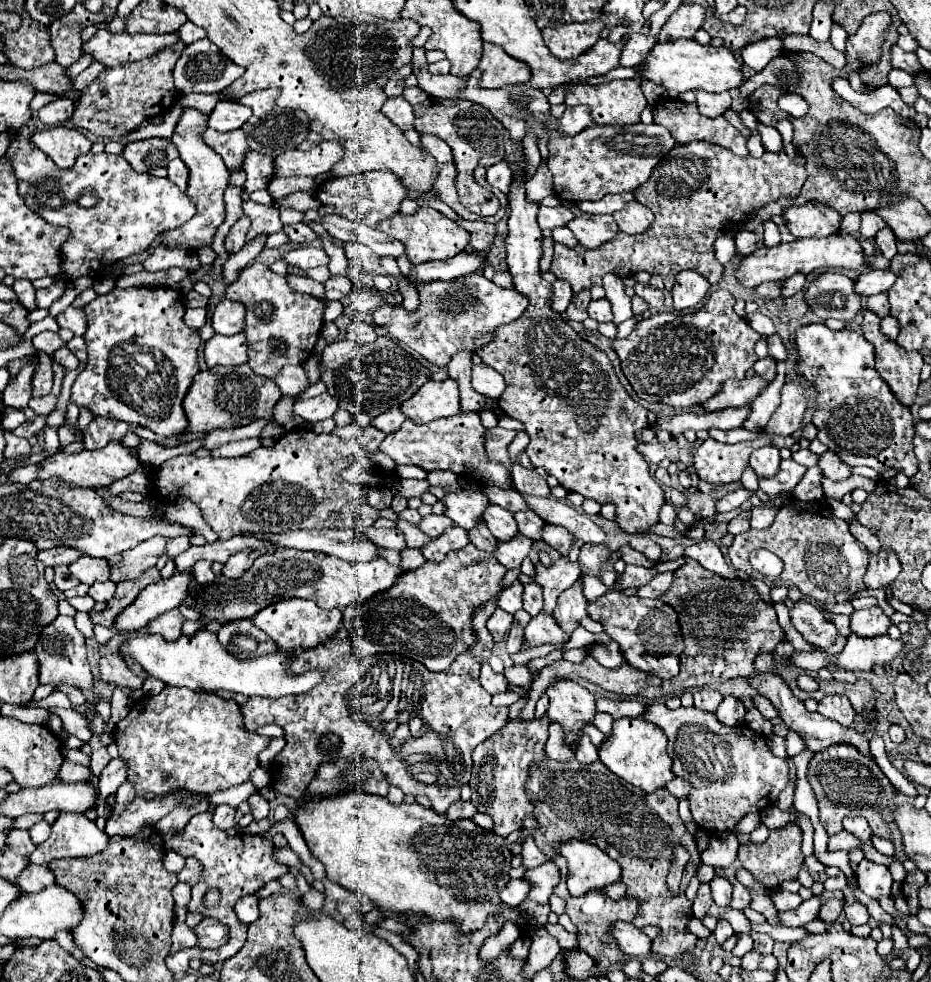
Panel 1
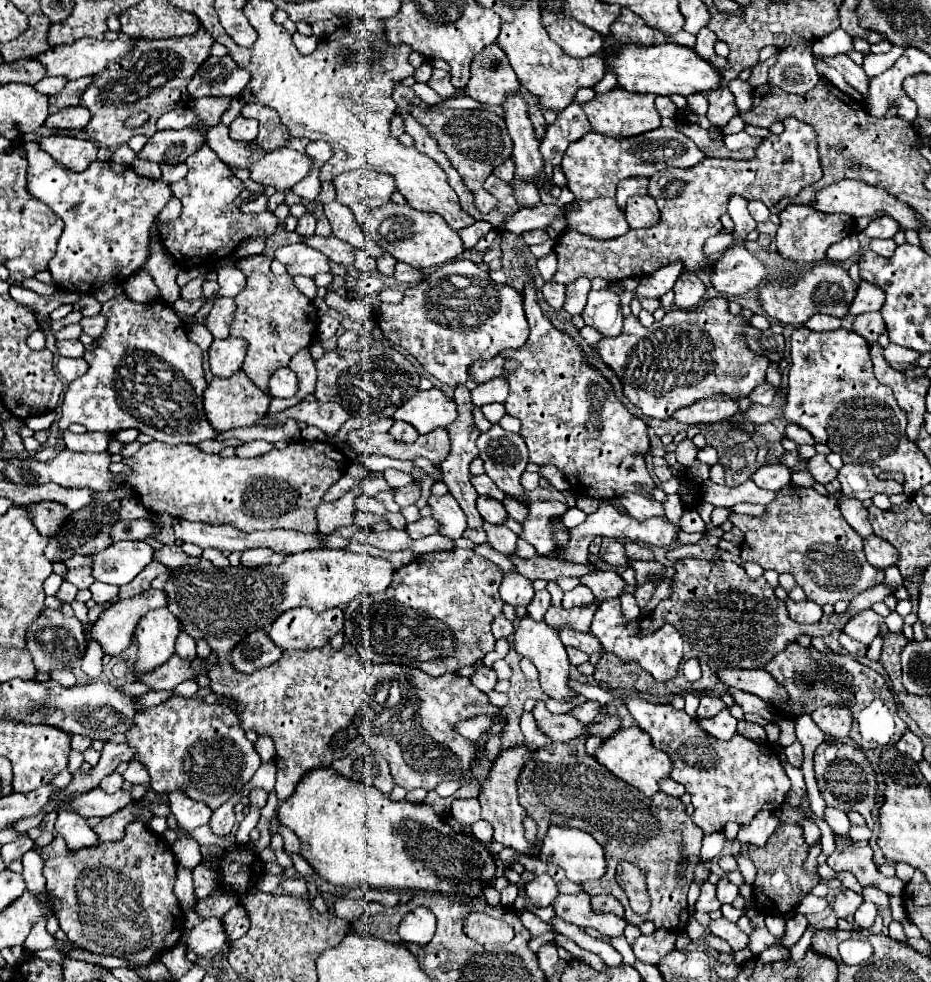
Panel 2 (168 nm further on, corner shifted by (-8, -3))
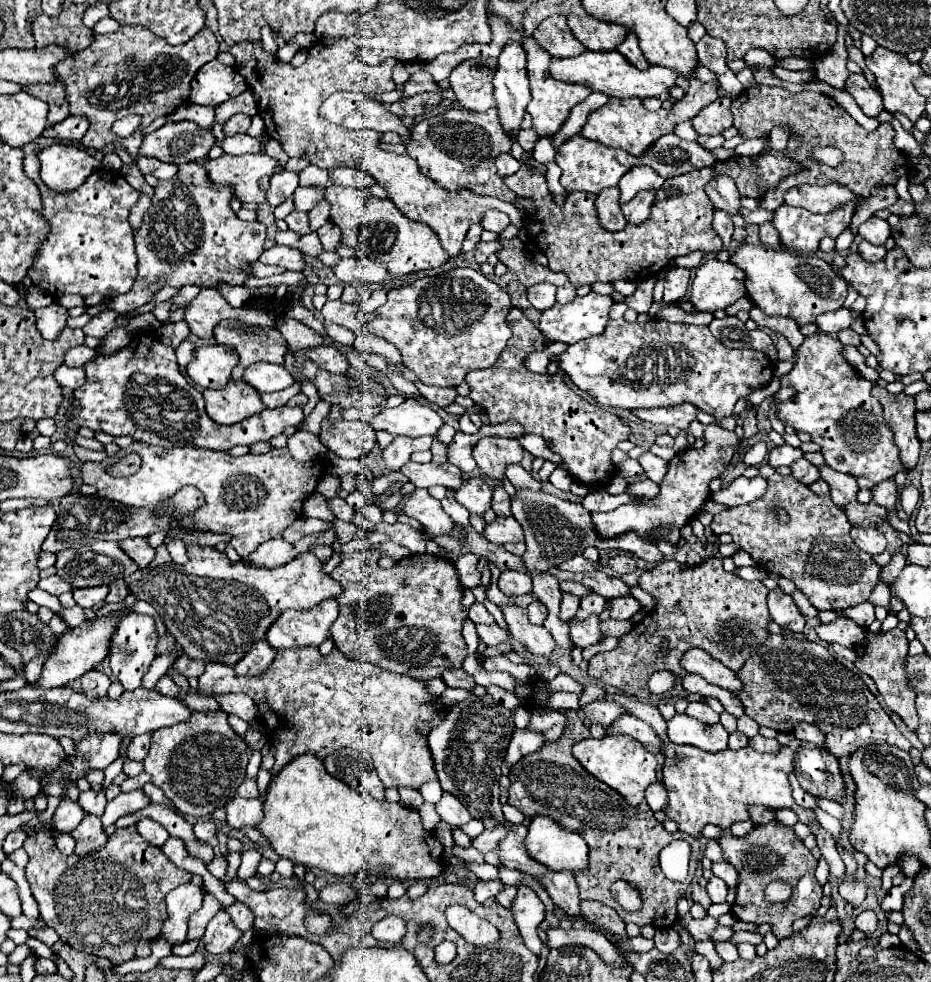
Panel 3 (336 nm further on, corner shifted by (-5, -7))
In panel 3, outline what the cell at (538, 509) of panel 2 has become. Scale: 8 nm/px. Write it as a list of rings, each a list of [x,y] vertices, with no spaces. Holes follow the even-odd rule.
[[[497,516],[495,522],[485,524],[483,536],[493,544],[523,542],[523,528],[513,516]]]

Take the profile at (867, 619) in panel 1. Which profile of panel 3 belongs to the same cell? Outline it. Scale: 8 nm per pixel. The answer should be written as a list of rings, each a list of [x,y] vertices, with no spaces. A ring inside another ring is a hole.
[[[839,616],[835,622],[829,622],[829,624],[819,624],[815,632],[823,642],[829,642],[829,644],[837,642],[845,648],[853,648],[865,638],[865,630],[845,616]]]

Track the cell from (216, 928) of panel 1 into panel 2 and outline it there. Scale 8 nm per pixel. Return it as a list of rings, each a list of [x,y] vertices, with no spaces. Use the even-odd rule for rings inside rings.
[[[238,904],[238,906],[234,906],[232,910],[228,910],[228,912],[222,916],[222,926],[224,926],[224,930],[226,930],[228,942],[234,942],[234,940],[242,938],[242,936],[248,932],[250,920],[248,920],[244,908]]]

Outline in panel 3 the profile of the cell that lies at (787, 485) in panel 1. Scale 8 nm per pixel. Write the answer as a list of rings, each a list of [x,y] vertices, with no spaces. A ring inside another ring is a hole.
[[[739,476],[731,484],[723,486],[719,492],[711,492],[709,500],[723,504],[727,508],[733,508],[733,506],[749,504],[749,502],[761,498],[765,494],[765,490],[767,490],[765,478],[761,478],[761,476],[755,476],[755,478]]]

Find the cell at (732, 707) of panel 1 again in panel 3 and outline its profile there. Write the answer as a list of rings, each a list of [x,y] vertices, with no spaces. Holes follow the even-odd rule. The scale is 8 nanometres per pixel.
[[[675,714],[667,720],[667,736],[671,742],[697,746],[707,752],[721,752],[727,750],[727,730],[721,724],[703,724],[687,714]]]

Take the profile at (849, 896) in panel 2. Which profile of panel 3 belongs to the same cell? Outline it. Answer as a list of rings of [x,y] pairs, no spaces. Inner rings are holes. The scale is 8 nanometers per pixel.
[[[843,878],[839,882],[839,894],[853,906],[863,904],[865,894],[867,894],[867,882],[865,880],[855,880],[855,878]]]

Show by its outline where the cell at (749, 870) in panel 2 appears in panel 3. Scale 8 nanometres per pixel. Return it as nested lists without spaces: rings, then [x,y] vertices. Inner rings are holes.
[[[709,840],[707,846],[705,846],[705,852],[703,852],[711,862],[721,862],[723,856],[721,856],[721,848],[717,844],[717,840]]]

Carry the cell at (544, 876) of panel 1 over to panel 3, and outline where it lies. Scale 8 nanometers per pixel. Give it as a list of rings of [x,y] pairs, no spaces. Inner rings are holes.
[[[521,886],[521,888],[517,888],[517,896],[511,904],[511,912],[513,912],[513,920],[519,928],[519,934],[525,940],[527,948],[539,956],[539,952],[543,950],[543,942],[537,934],[537,928],[545,920],[543,902],[531,888]]]

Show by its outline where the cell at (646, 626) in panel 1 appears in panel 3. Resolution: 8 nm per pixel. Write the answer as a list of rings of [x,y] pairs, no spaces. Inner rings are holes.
[[[589,616],[585,620],[575,620],[575,618],[569,620],[569,634],[571,634],[573,646],[589,648],[589,646],[597,644],[601,640],[597,616]]]

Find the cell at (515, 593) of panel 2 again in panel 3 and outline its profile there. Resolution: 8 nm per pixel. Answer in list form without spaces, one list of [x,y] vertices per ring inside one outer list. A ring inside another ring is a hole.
[[[505,570],[501,572],[497,586],[505,596],[531,594],[531,576],[525,572],[517,572],[517,570]]]

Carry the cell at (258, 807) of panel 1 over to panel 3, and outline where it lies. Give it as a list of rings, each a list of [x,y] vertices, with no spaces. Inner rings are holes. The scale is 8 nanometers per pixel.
[[[245,778],[237,790],[239,796],[243,798],[257,798],[259,796],[259,790],[257,790],[257,784],[255,784],[255,778]]]

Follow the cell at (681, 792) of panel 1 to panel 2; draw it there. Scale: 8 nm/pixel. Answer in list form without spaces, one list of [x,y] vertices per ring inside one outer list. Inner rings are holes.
[[[666,778],[666,780],[662,780],[660,782],[660,790],[662,792],[666,792],[666,794],[670,794],[670,796],[682,796],[686,790],[684,790],[684,786],[682,784],[678,784],[678,782],[674,782],[672,778]]]

